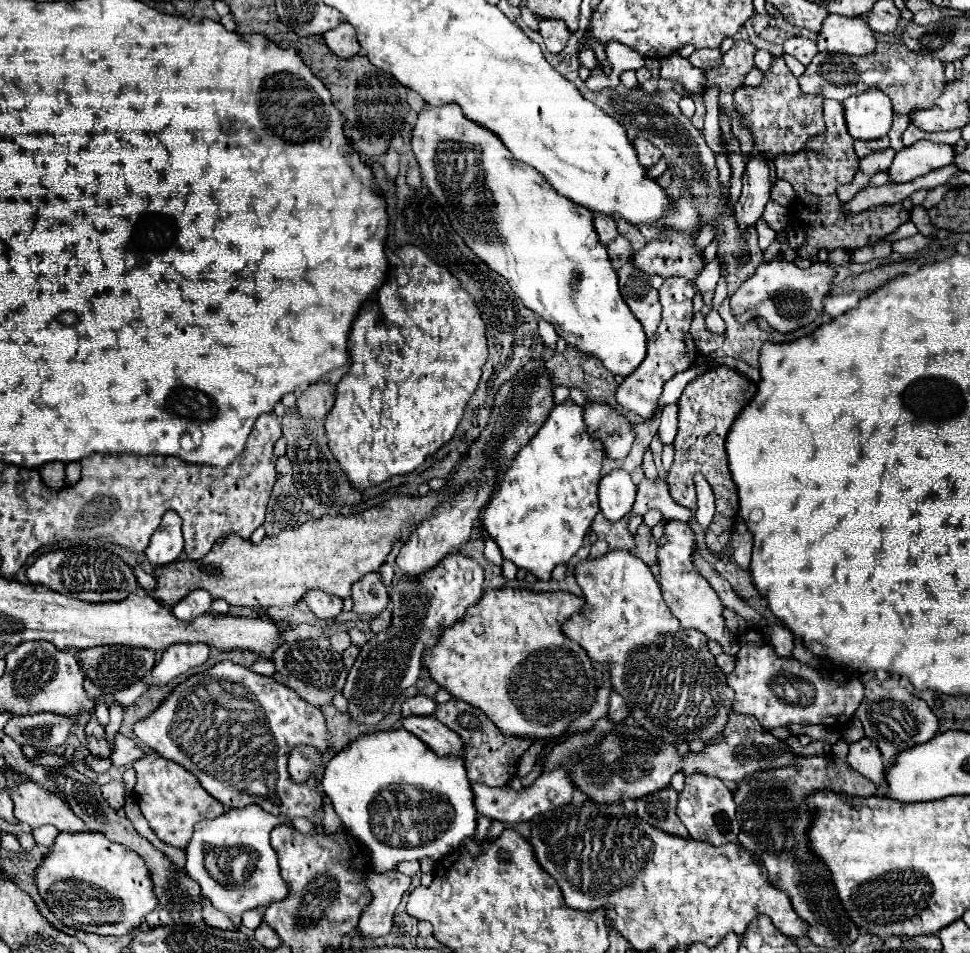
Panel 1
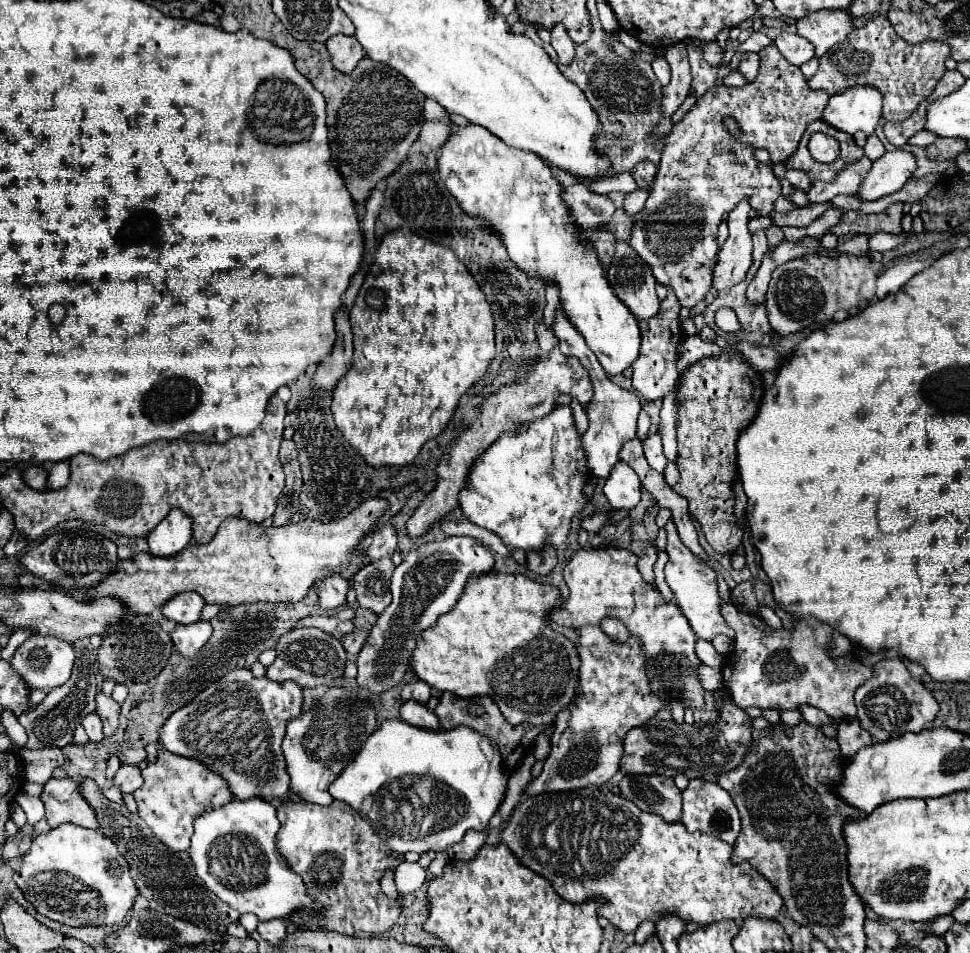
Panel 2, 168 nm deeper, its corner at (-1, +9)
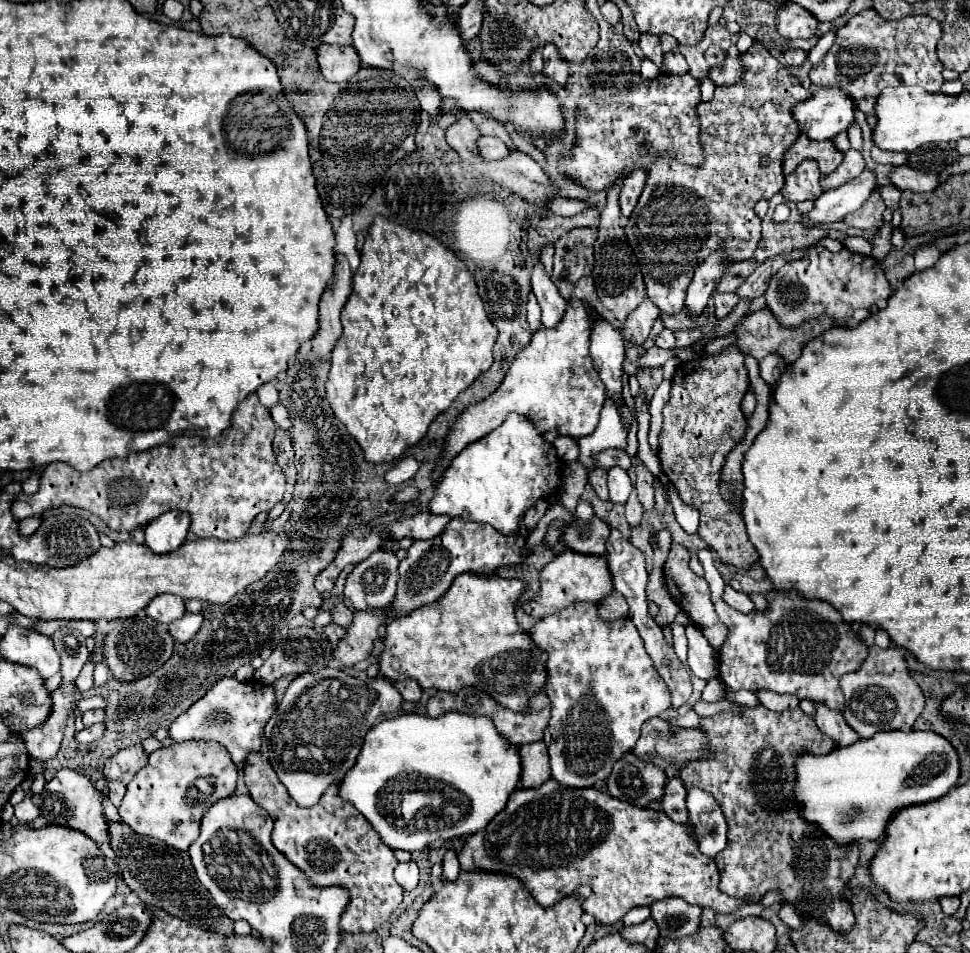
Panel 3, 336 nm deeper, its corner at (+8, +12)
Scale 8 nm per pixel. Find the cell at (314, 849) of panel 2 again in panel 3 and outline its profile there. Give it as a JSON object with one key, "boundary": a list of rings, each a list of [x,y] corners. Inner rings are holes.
{"boundary":[[[252,753],[246,759],[244,779],[252,799],[268,811],[274,819],[272,843],[274,847],[316,885],[338,885],[350,893],[350,905],[342,913],[340,929],[346,933],[370,933],[376,931],[402,903],[402,887],[394,881],[392,871],[398,865],[394,851],[384,845],[370,829],[370,823],[354,805],[338,797],[338,783],[330,785],[314,807],[300,807],[278,781],[272,765],[260,755]]]}

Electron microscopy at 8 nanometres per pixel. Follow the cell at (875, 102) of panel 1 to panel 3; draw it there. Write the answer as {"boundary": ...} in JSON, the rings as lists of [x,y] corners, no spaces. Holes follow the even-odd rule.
{"boundary":[[[818,89],[792,113],[810,139],[834,139],[854,123],[854,101],[840,89]]]}

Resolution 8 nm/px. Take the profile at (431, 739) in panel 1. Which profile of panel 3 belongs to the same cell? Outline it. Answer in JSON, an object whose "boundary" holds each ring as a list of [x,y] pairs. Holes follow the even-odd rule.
{"boundary":[[[322,669],[318,673],[304,673],[298,675],[290,687],[286,689],[284,699],[278,703],[276,715],[270,717],[266,725],[266,741],[268,741],[268,757],[270,765],[274,767],[278,779],[288,789],[290,797],[300,807],[316,805],[322,793],[334,783],[344,777],[344,773],[354,765],[360,749],[362,749],[362,735],[374,725],[378,715],[396,713],[402,707],[402,695],[392,687],[388,679],[374,679],[368,683],[360,683],[360,679],[348,677],[342,669]]]}

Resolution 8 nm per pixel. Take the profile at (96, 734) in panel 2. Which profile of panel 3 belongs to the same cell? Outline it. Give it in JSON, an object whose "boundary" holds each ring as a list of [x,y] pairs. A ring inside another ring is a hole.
{"boundary":[[[92,709],[92,711],[82,713],[82,723],[84,723],[84,727],[90,727],[90,725],[94,725],[94,723],[104,721],[104,717],[106,717],[106,713],[104,713],[102,709]]]}

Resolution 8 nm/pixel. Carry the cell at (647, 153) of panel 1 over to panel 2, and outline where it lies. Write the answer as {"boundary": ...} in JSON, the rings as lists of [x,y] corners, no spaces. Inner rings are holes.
{"boundary":[[[649,160],[639,162],[635,166],[635,170],[633,170],[633,178],[637,182],[637,188],[649,190],[651,184],[653,184],[653,180],[655,180],[655,174],[657,174],[657,166],[653,162],[649,162]]]}

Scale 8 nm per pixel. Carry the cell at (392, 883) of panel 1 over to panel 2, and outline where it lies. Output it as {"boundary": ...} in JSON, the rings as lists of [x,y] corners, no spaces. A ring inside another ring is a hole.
{"boundary":[[[403,862],[395,872],[397,890],[405,894],[413,894],[415,890],[419,890],[425,884],[425,880],[427,880],[427,872],[419,864]]]}

